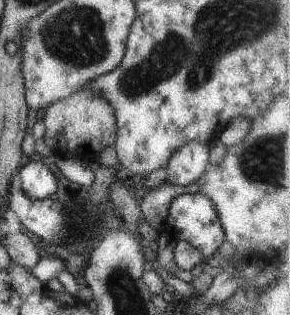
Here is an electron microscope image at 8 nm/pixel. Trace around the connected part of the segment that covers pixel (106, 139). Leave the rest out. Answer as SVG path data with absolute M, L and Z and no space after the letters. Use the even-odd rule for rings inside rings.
M85 85L67 97L50 103L39 115L44 125L42 139L49 149L61 158L97 157L104 147L113 144L116 139L116 119L112 105L99 91L95 94Z

